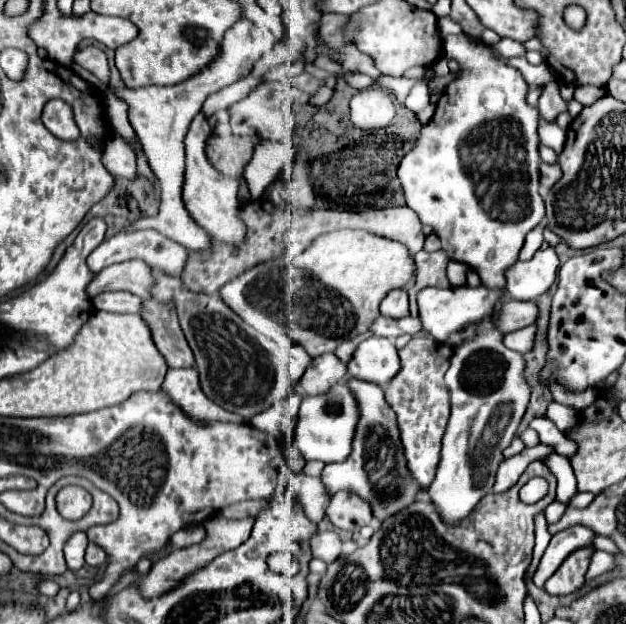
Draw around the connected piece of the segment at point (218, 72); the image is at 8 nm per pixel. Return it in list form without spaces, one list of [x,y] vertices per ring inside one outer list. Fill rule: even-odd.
[[[240,18],[222,38],[220,42],[220,52],[218,56],[198,74],[190,76],[188,80],[174,84],[174,86],[146,86],[146,88],[110,88],[108,84],[102,84],[92,72],[84,70],[82,66],[78,66],[76,62],[70,64],[70,68],[88,84],[96,86],[102,94],[112,92],[116,98],[120,98],[122,102],[128,104],[128,120],[136,132],[136,138],[144,150],[144,156],[156,176],[157,184],[161,193],[160,212],[154,218],[141,218],[123,228],[123,231],[135,231],[150,228],[158,230],[162,234],[166,234],[168,238],[172,238],[174,242],[182,244],[186,250],[194,252],[194,250],[208,250],[210,248],[210,236],[206,234],[206,230],[198,228],[198,224],[190,218],[190,214],[184,208],[182,202],[182,182],[184,182],[184,136],[186,130],[192,122],[192,118],[200,112],[204,100],[218,92],[220,88],[234,84],[242,78],[246,78],[252,68],[254,62],[258,62],[264,54],[264,34],[262,30],[250,22],[248,18]]]

